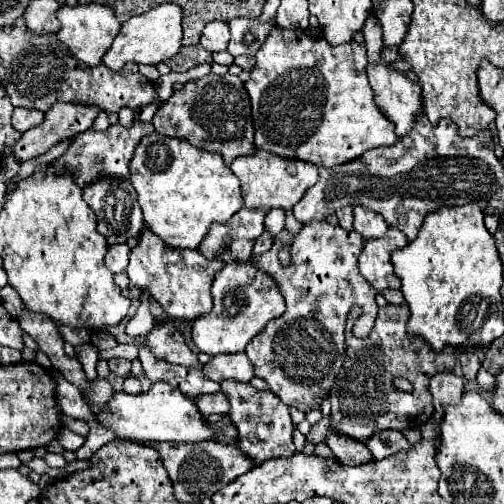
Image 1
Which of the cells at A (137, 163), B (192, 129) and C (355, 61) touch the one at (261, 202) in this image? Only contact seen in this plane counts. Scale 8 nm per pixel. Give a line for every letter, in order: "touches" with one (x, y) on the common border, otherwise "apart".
A: touches (239, 184)
B: touches (242, 155)
C: touches (288, 158)

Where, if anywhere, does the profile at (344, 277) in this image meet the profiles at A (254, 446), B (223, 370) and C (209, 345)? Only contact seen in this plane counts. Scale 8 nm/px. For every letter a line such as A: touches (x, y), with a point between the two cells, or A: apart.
A: touches (279, 398)
B: touches (250, 363)
C: touches (279, 292)

